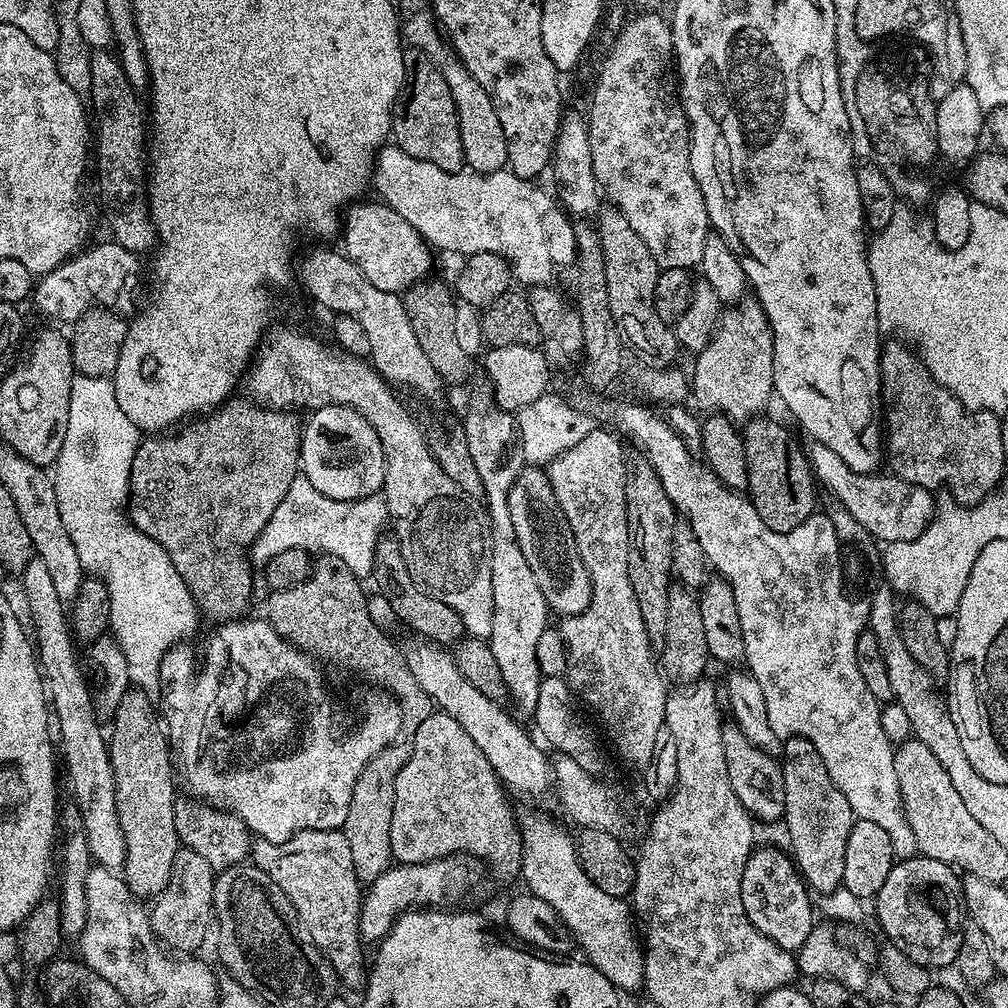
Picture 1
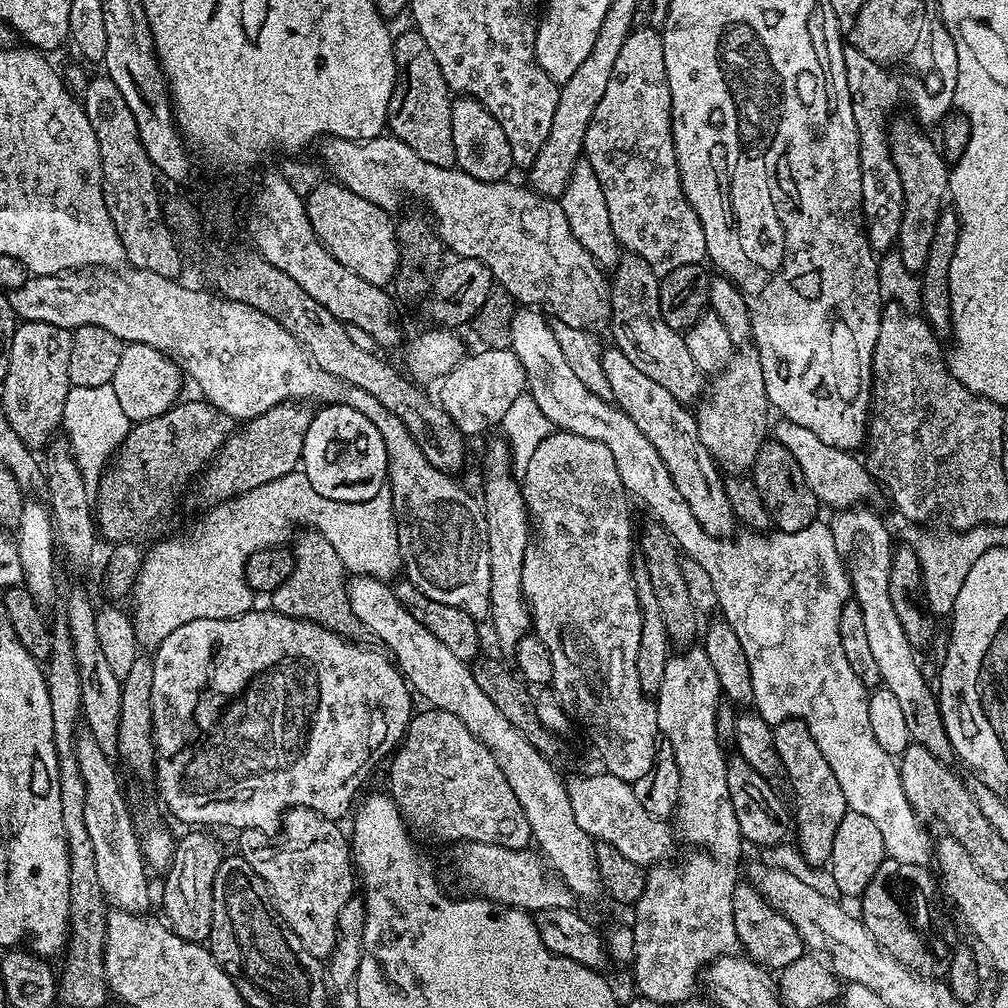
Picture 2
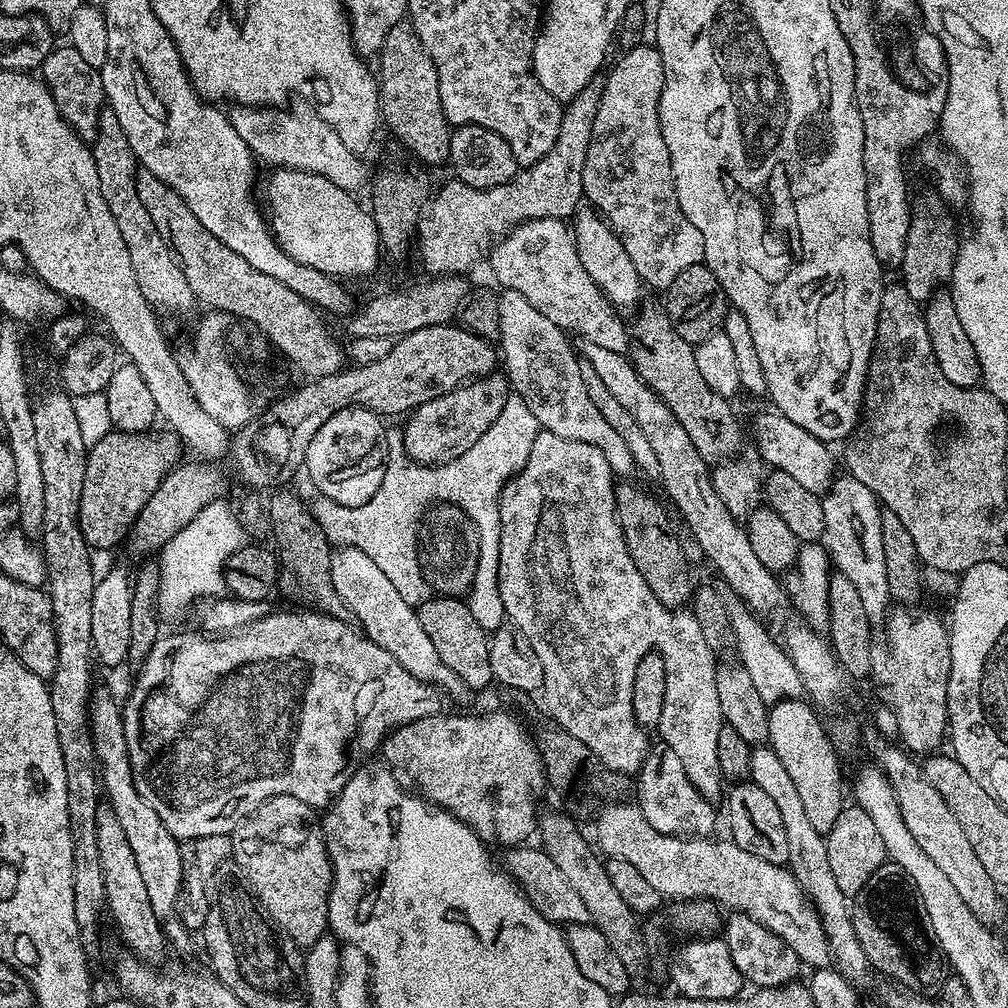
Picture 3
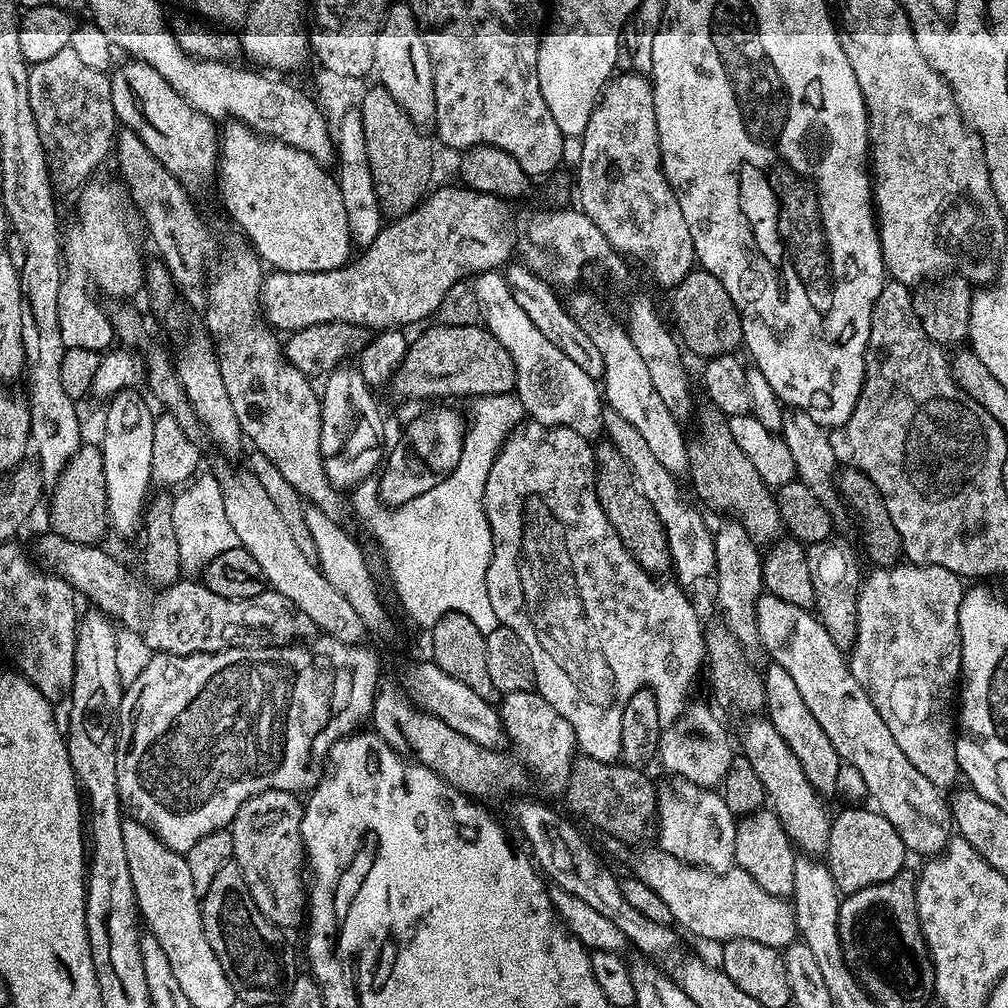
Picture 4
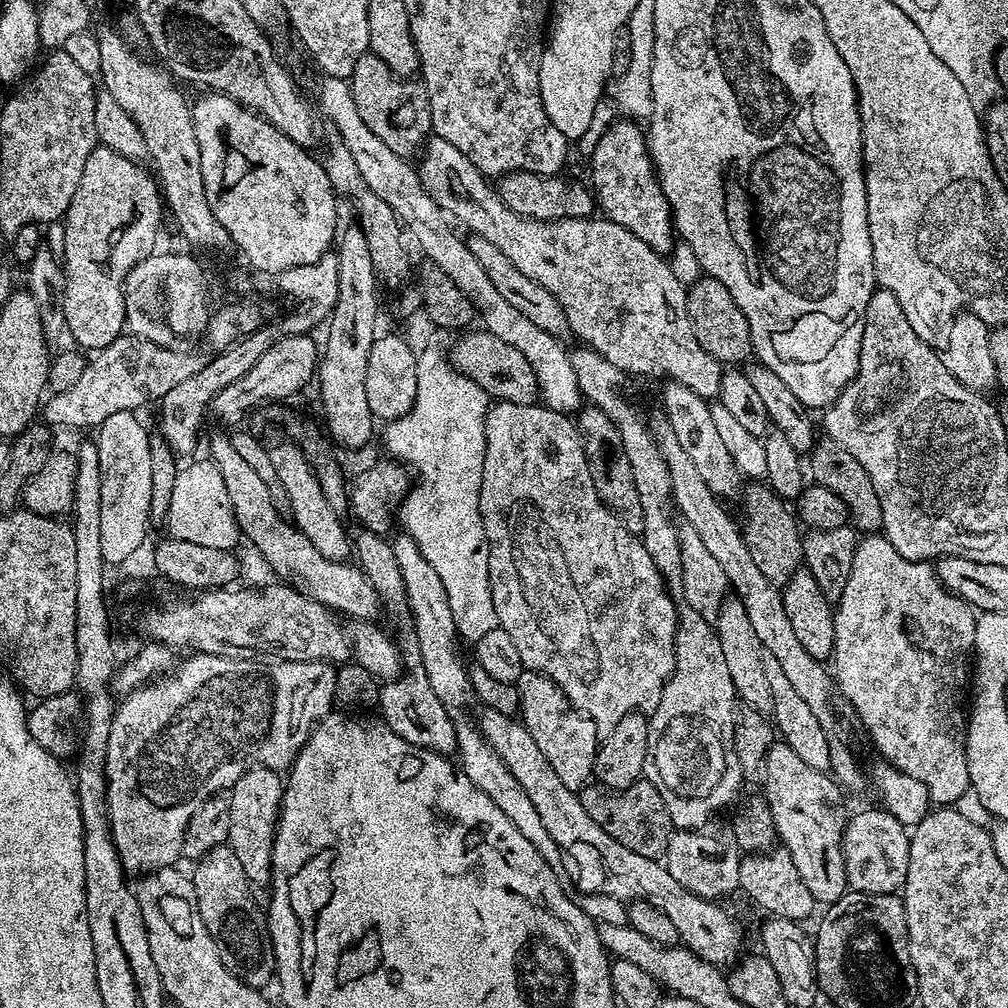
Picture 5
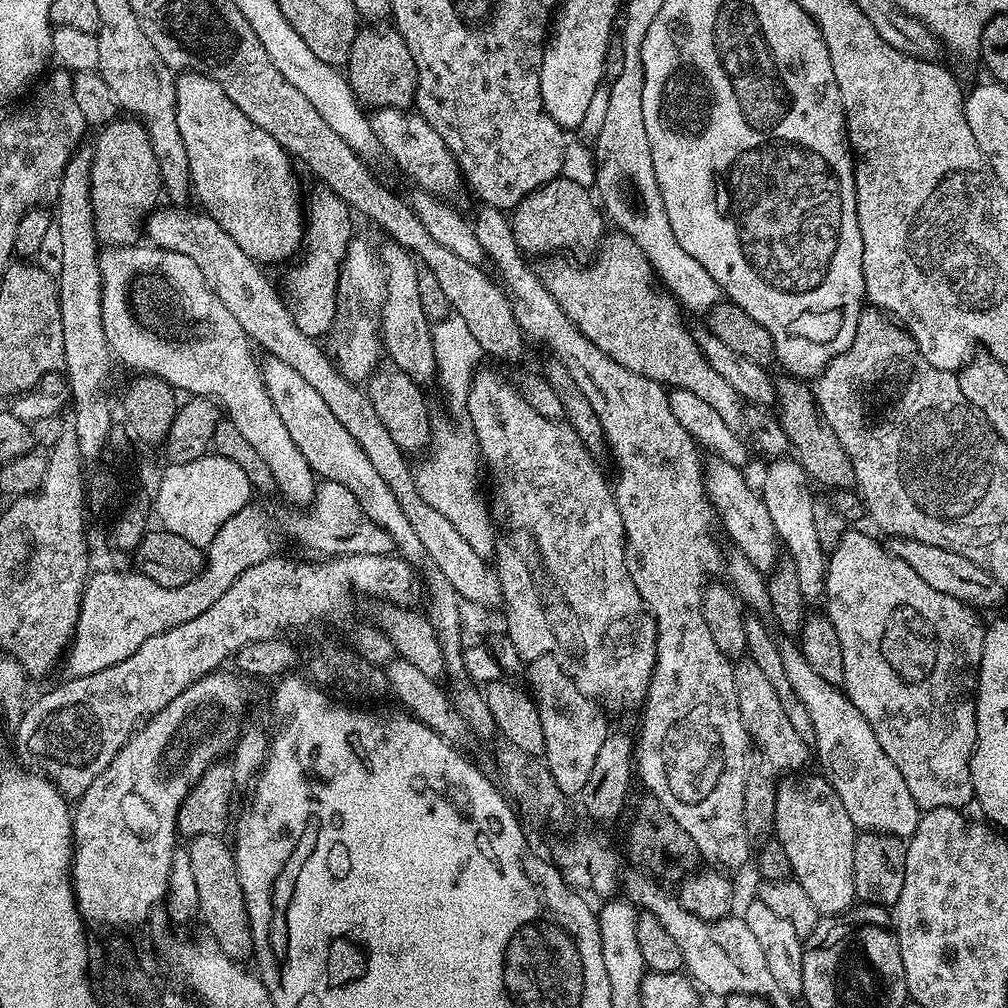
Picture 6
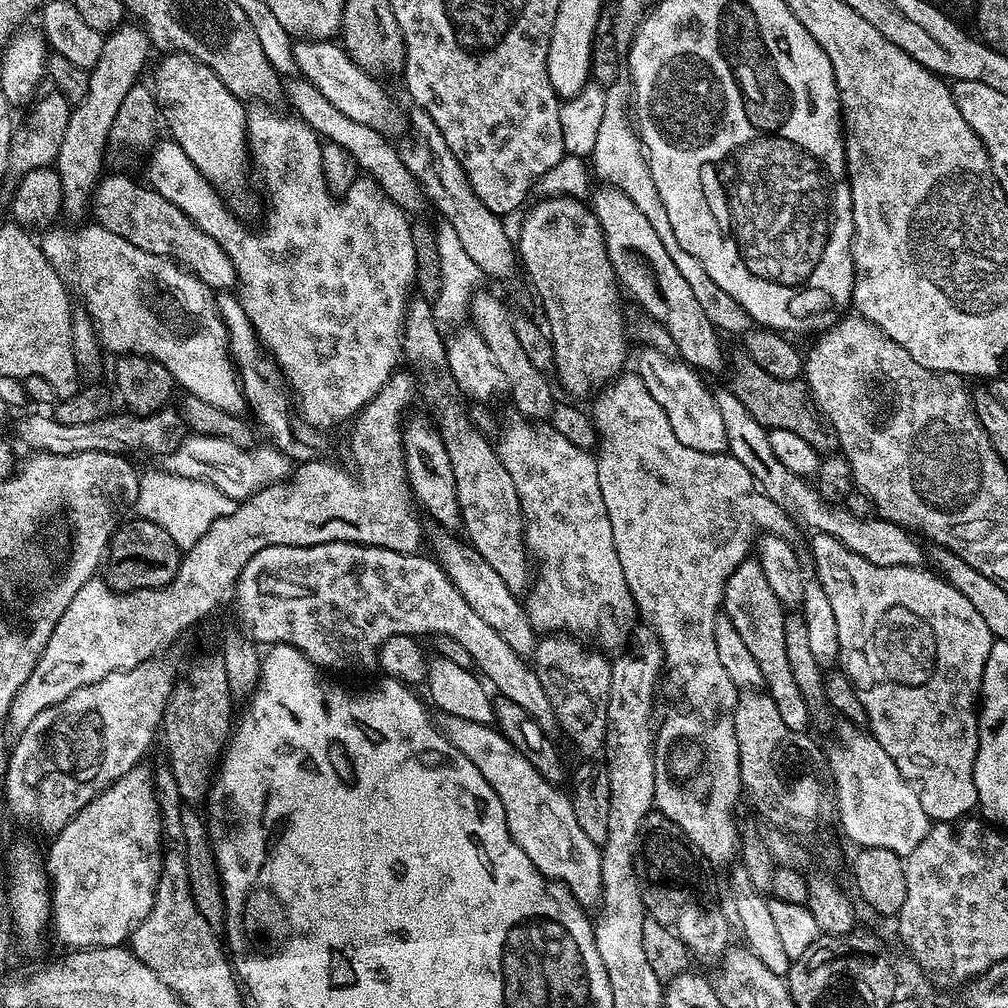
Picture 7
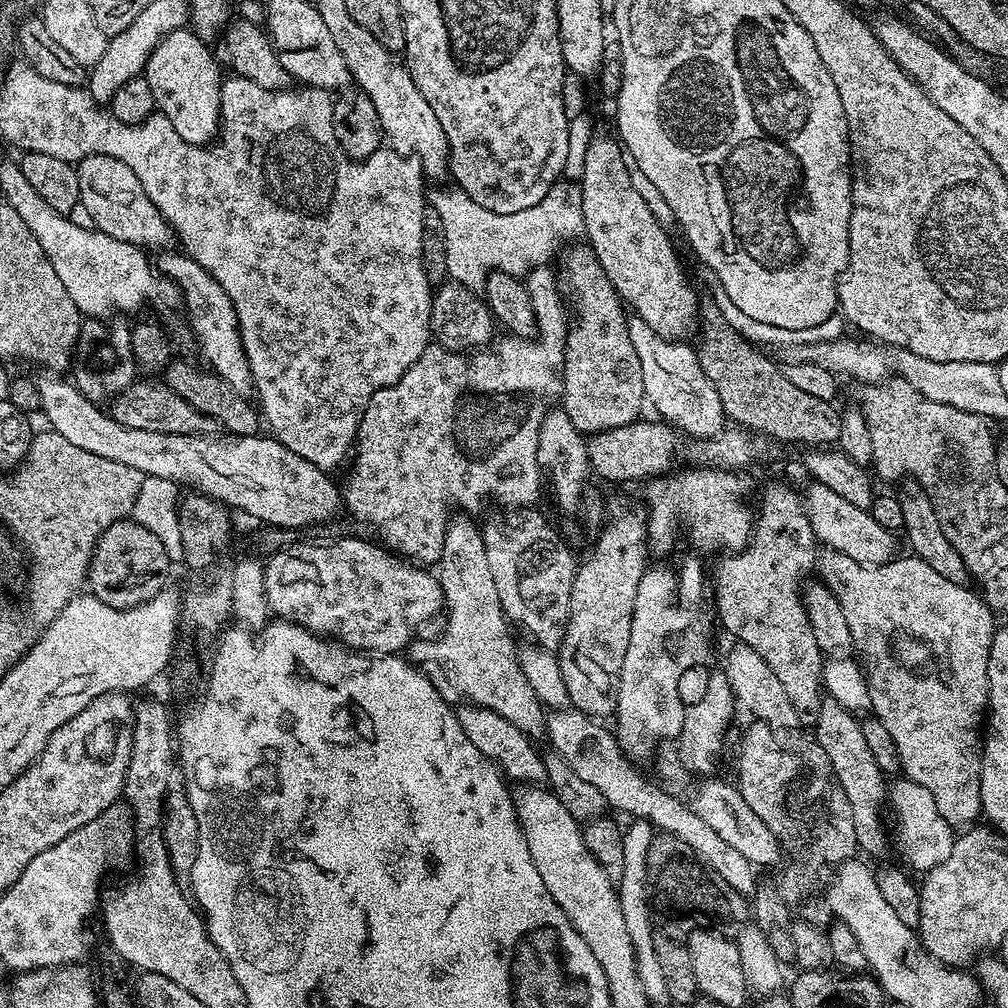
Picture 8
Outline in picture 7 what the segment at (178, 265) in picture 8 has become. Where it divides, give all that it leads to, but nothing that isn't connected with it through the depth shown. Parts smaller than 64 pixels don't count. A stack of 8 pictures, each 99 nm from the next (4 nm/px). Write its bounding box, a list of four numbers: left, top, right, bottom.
[218,290,325,462]

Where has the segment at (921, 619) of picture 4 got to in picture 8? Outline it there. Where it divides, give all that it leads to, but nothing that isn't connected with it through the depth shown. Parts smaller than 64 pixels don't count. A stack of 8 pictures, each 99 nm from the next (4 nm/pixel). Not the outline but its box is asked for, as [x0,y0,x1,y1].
[814,547,998,826]

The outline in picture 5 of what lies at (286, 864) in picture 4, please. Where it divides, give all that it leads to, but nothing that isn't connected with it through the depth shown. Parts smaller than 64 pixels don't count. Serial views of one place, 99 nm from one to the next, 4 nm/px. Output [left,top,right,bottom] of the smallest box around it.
[228,768,286,886]

